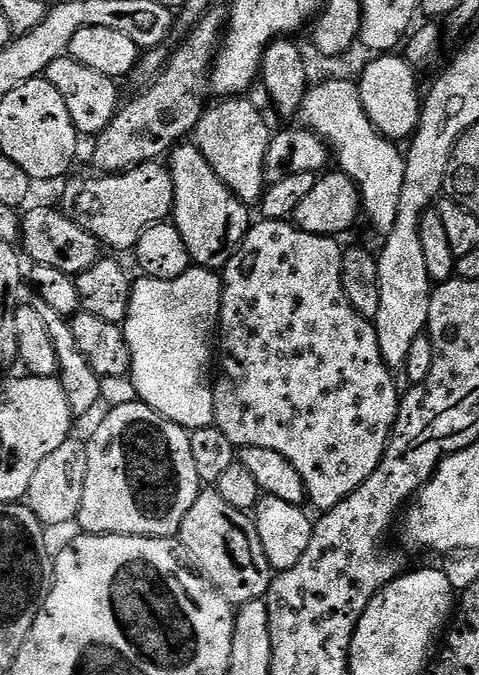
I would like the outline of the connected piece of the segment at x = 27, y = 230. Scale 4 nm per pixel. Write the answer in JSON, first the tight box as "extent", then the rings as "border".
{"extent":[20,207,101,278],"border":[[[59,207],[31,208],[27,209],[28,213],[23,213],[20,238],[23,255],[27,259],[29,256],[32,264],[54,266],[54,270],[62,270],[62,274],[75,278],[90,270],[90,266],[94,266],[94,262],[101,259],[100,241],[85,228],[78,226],[78,222],[69,213]]]}

